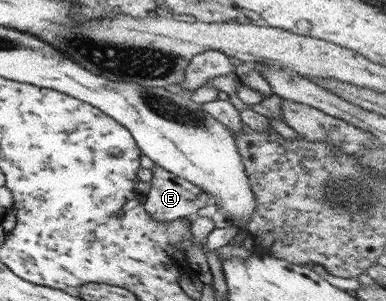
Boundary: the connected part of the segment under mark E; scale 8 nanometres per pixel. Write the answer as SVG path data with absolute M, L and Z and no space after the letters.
M156 164L150 171L149 191L142 205L157 224L171 228L178 219L194 217L199 208L209 204L209 196L200 186Z

